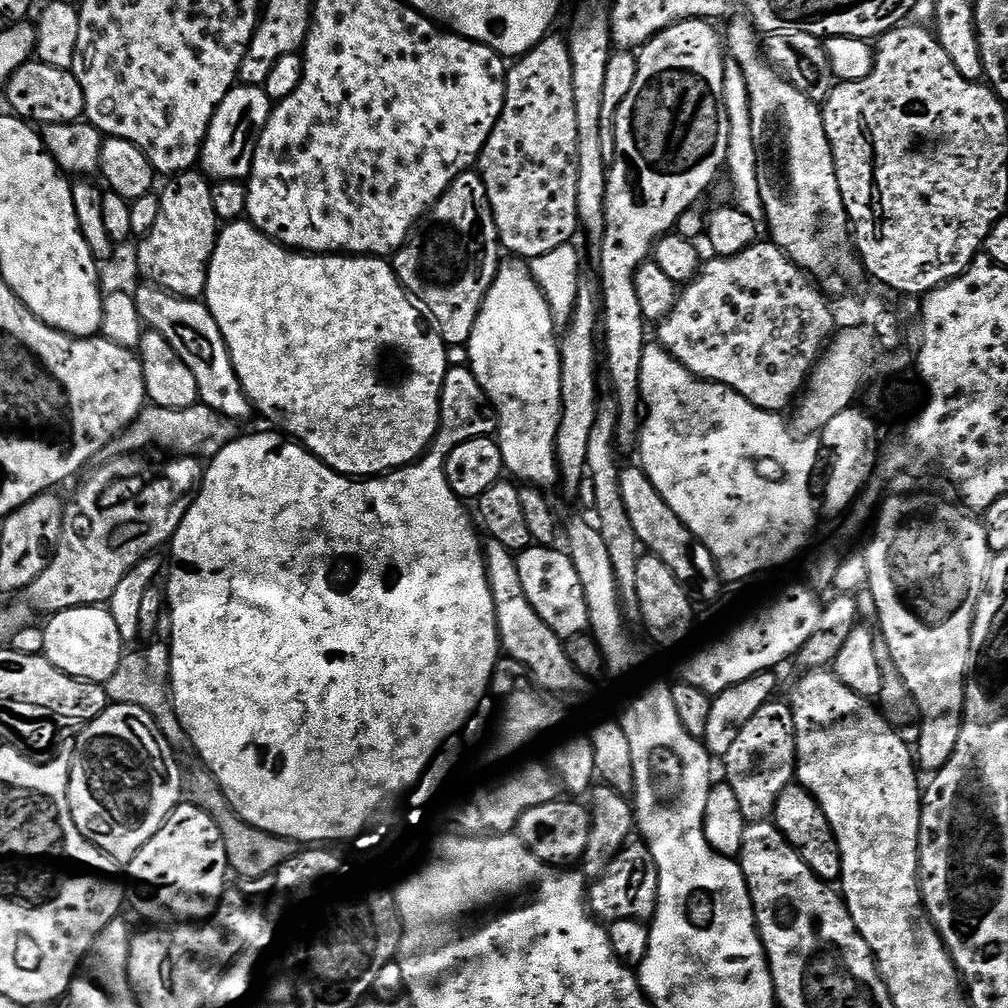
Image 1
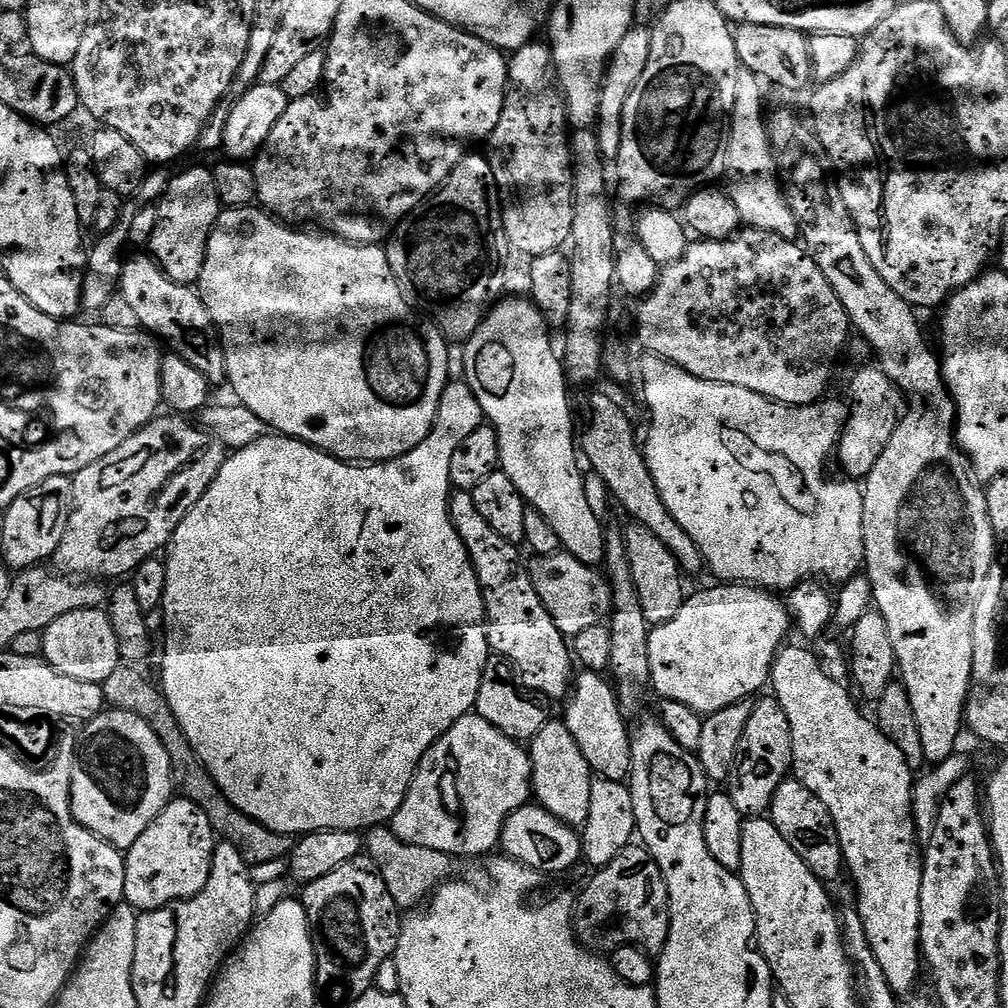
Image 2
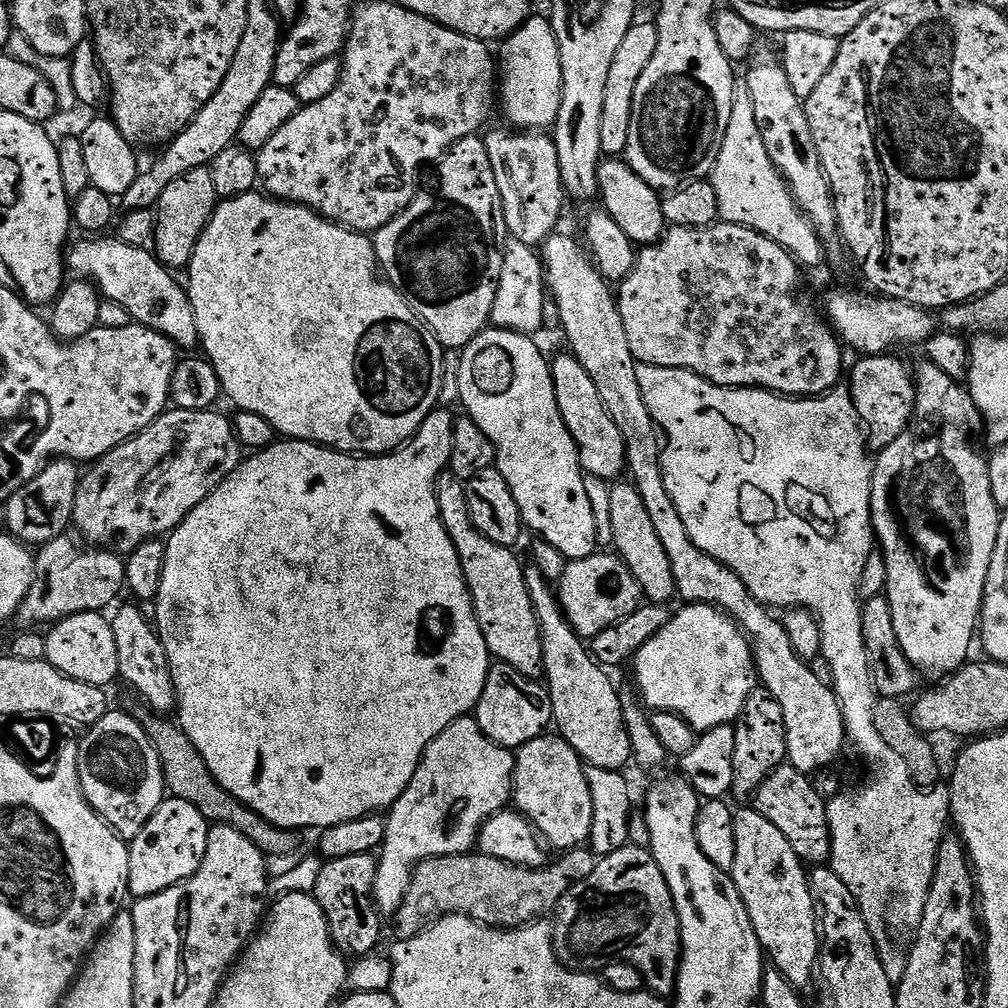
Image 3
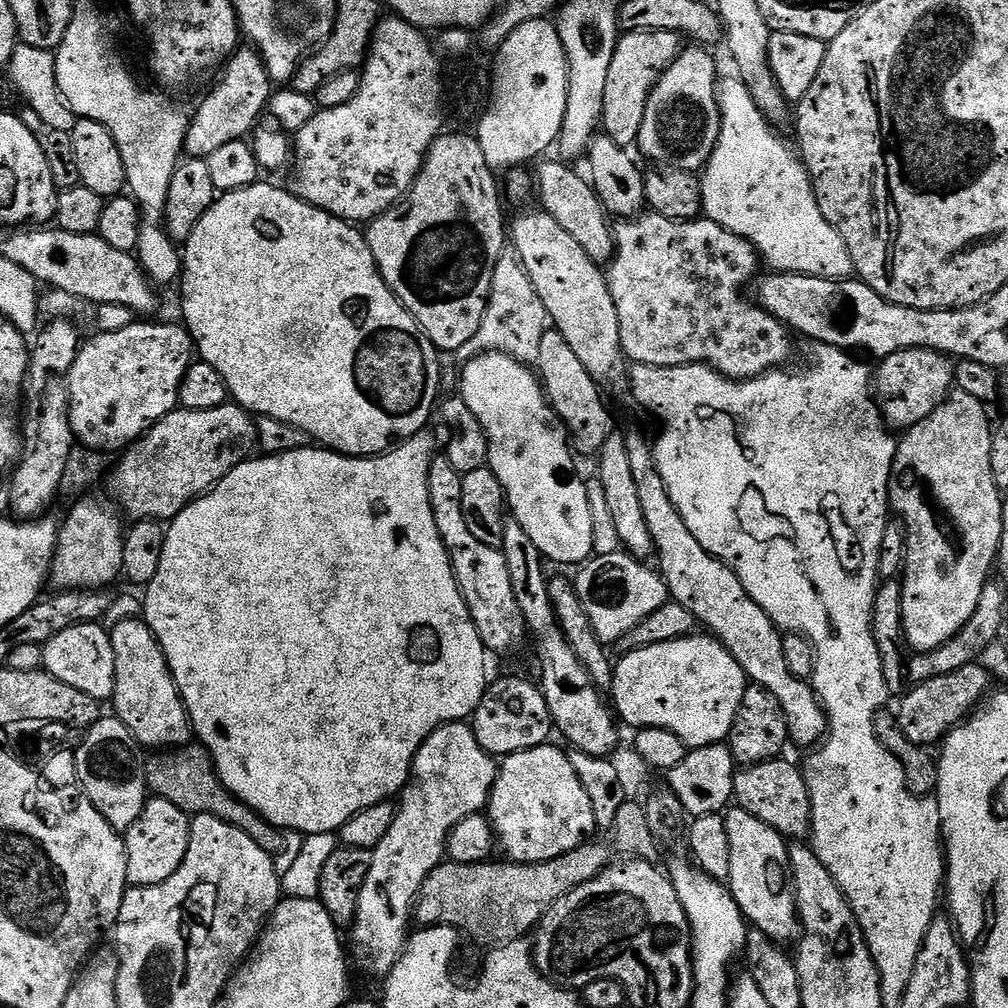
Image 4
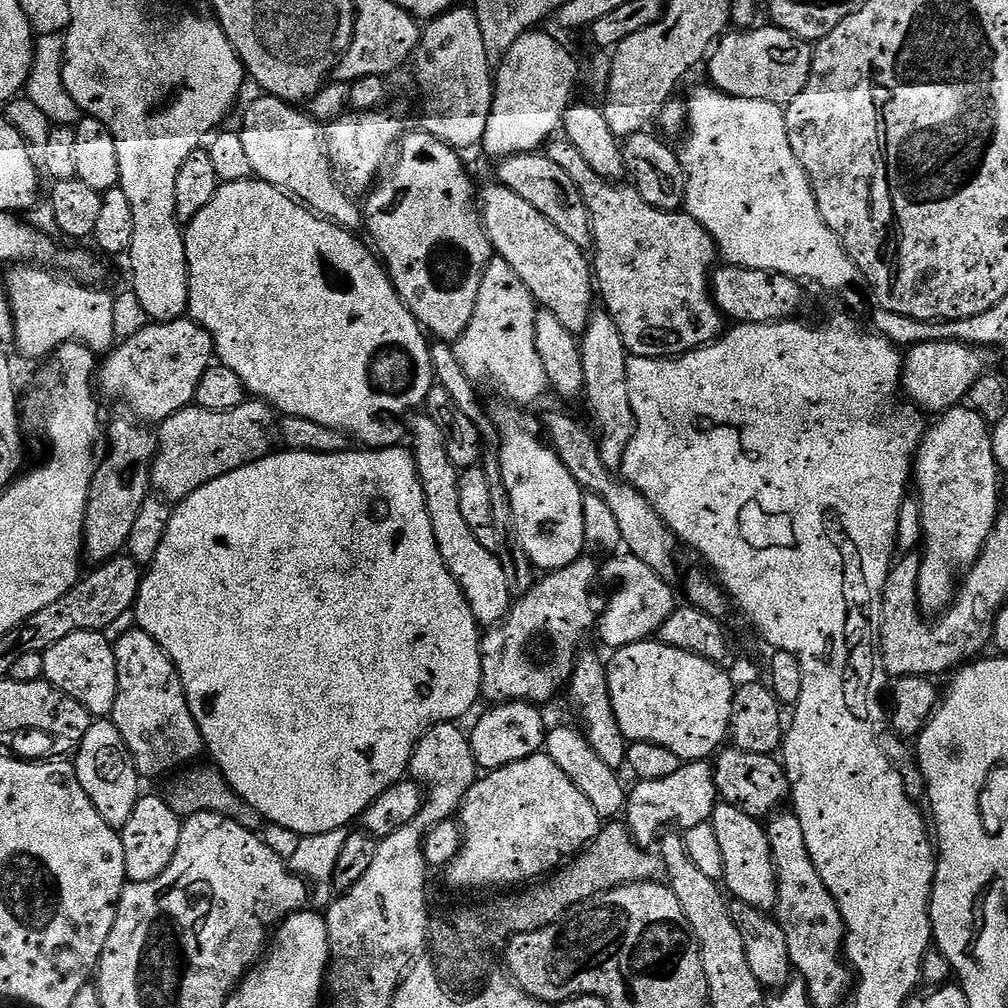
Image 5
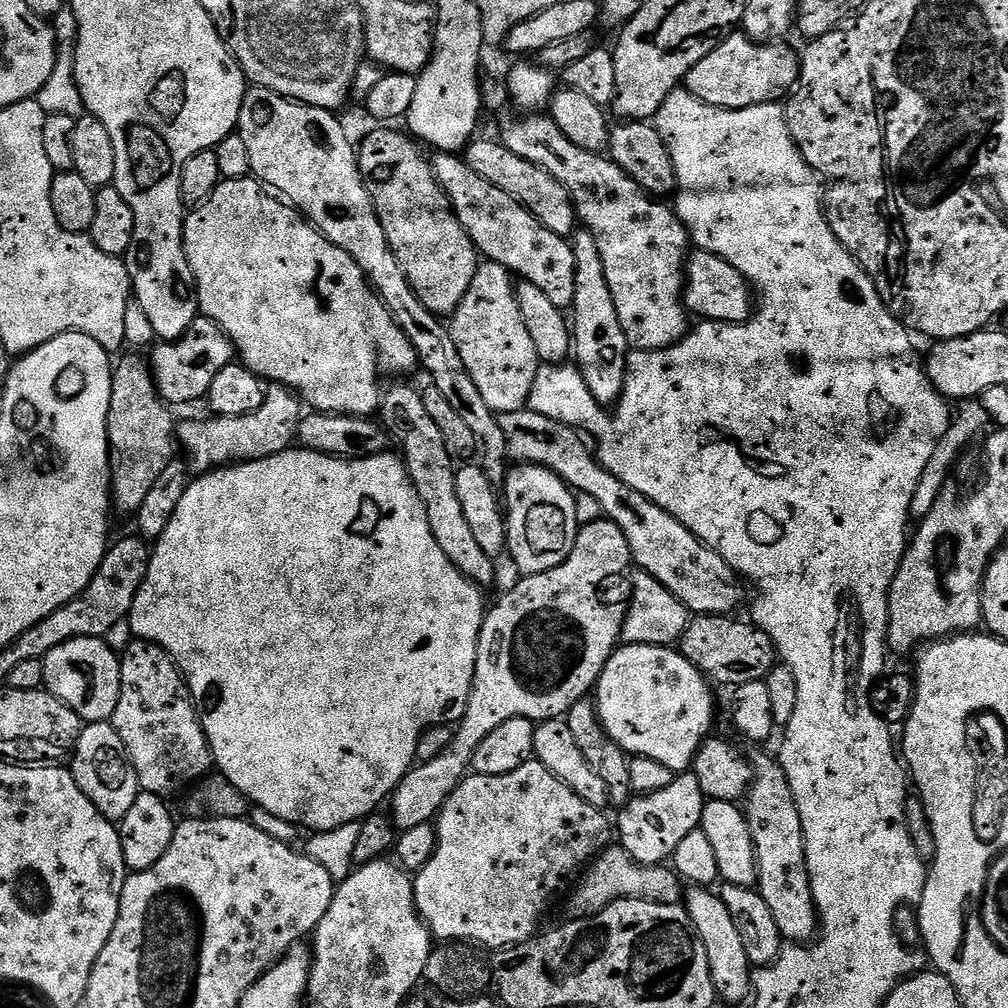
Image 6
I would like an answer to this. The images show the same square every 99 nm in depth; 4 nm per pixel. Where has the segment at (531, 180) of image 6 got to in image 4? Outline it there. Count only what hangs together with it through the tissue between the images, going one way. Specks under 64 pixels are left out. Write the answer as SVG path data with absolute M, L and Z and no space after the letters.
M567 163L564 164L544 164L538 172L538 200L544 203L543 211L553 216L562 230L566 234L572 235L578 246L590 254L590 258L595 264L607 266L612 263L612 258L616 254L616 237L613 225L608 225L610 221L609 213L596 193L595 188L587 179L584 180Z

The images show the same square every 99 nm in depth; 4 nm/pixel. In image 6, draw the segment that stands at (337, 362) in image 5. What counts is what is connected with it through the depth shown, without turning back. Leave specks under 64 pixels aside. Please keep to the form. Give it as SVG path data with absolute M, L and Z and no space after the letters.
M255 178L221 179L220 185L212 191L210 198L206 198L202 204L195 205L194 210L187 213L184 221L184 249L186 258L190 262L190 270L196 279L196 296L200 300L200 312L228 335L239 363L248 367L261 380L291 389L307 407L309 404L309 409L317 413L371 417L379 409L382 399L380 372L417 371L418 361L414 346L408 341L404 331L396 325L390 310L386 310L386 306L380 301L372 285L368 283L358 262L354 262L354 258L350 258L346 250L334 246L334 242L327 240L314 225L300 215L297 209L281 199L279 195L269 191L259 180Z

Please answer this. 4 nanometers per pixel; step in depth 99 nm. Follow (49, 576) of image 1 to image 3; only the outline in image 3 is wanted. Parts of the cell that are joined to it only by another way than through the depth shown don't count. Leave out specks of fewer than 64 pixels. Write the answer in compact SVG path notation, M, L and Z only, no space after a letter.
M178 407L165 410L149 428L142 430L137 436L133 436L131 440L127 440L125 444L119 444L114 450L110 450L105 456L101 456L99 460L95 461L95 463L89 467L92 469L90 469L89 472L85 471L83 473L80 483L76 486L76 505L72 511L74 528L77 528L75 531L79 533L91 547L111 550L117 554L133 552L135 548L142 546L142 542L164 538L171 534L171 532L173 532L173 530L177 528L177 526L180 525L183 520L240 465L240 463L242 463L242 455L240 456L240 452L242 453L242 445L236 436L235 423L233 423L229 417L227 420L222 413L216 411L217 410L199 412L198 410L182 410Z

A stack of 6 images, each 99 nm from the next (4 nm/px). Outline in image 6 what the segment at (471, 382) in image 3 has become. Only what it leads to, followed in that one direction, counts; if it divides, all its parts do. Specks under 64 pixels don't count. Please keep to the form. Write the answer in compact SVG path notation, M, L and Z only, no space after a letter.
M521 464L509 471L508 479L504 481L502 500L506 505L506 519L508 522L508 546L507 555L512 555L512 560L521 568L521 573L533 576L539 572L550 570L562 562L574 550L578 523L576 521L576 496L573 489L565 484L558 474L554 474L545 468L539 468L537 464Z

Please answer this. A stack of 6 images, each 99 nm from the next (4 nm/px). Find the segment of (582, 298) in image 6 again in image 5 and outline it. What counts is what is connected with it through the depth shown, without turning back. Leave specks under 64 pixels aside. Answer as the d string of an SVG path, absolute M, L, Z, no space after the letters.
M603 310L593 311L588 319L582 335L579 337L582 354L582 370L584 371L583 395L588 395L592 403L592 412L600 423L598 443L602 462L613 470L623 469L626 446L636 433L636 415L630 406L630 386L628 385L628 361L630 353L624 347L622 334L618 334L618 326L614 326L614 318Z

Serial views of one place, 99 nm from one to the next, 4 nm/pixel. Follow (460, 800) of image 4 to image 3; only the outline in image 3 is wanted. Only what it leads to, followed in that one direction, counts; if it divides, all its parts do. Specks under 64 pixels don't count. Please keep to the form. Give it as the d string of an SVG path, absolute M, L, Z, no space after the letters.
M474 718L455 720L422 754L410 786L386 812L386 834L378 849L376 877L372 883L372 899L385 917L392 918L402 906L407 888L412 883L412 873L421 860L446 855L471 853L477 847L480 827L491 816L505 811L502 802L512 799L512 779L516 769L515 755L509 749L498 746L478 726Z

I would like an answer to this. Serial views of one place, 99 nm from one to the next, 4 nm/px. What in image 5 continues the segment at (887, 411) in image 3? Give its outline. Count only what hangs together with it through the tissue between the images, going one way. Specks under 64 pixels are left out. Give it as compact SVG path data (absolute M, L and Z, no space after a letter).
M956 340L911 345L902 360L903 395L925 413L943 414L949 408L957 407L969 395L974 384L985 375L984 356L981 349L960 344Z

